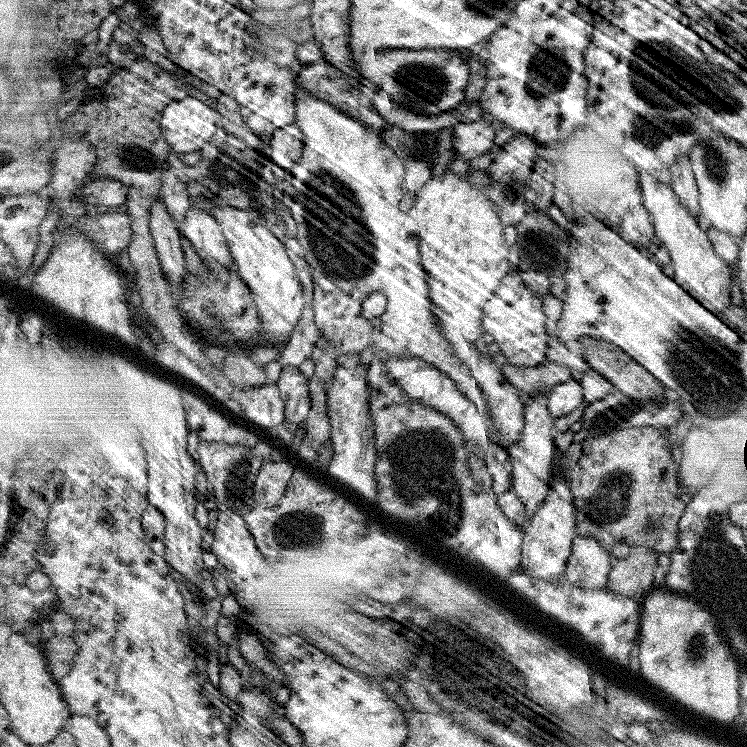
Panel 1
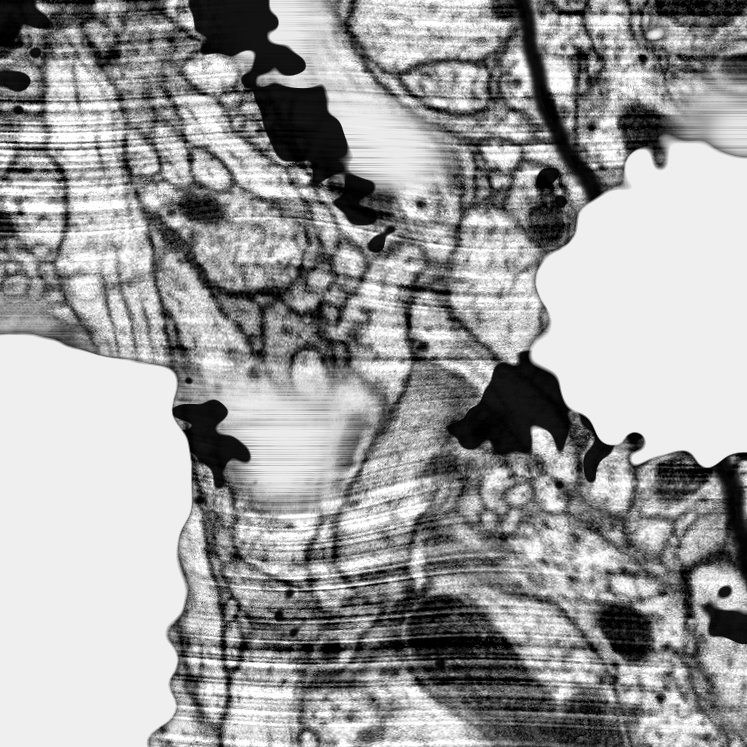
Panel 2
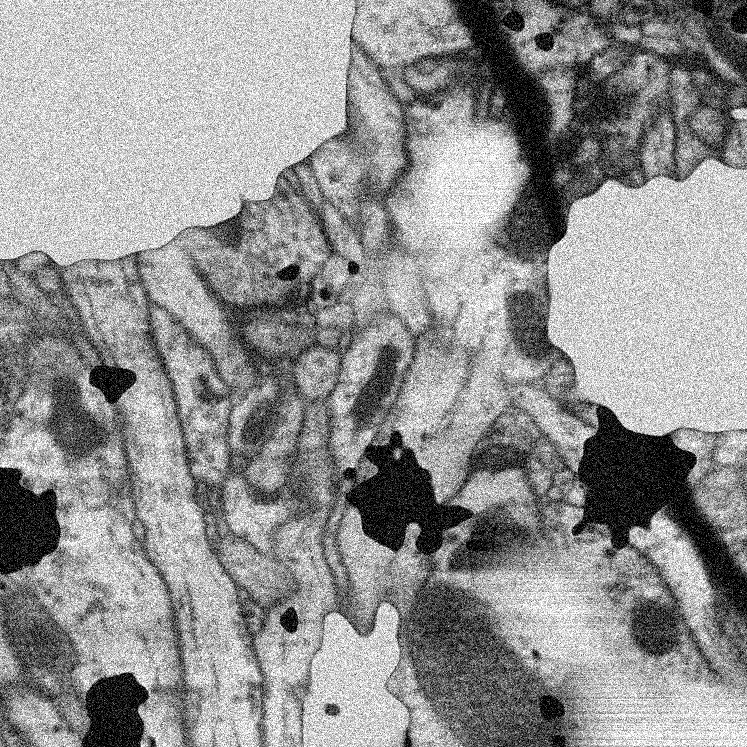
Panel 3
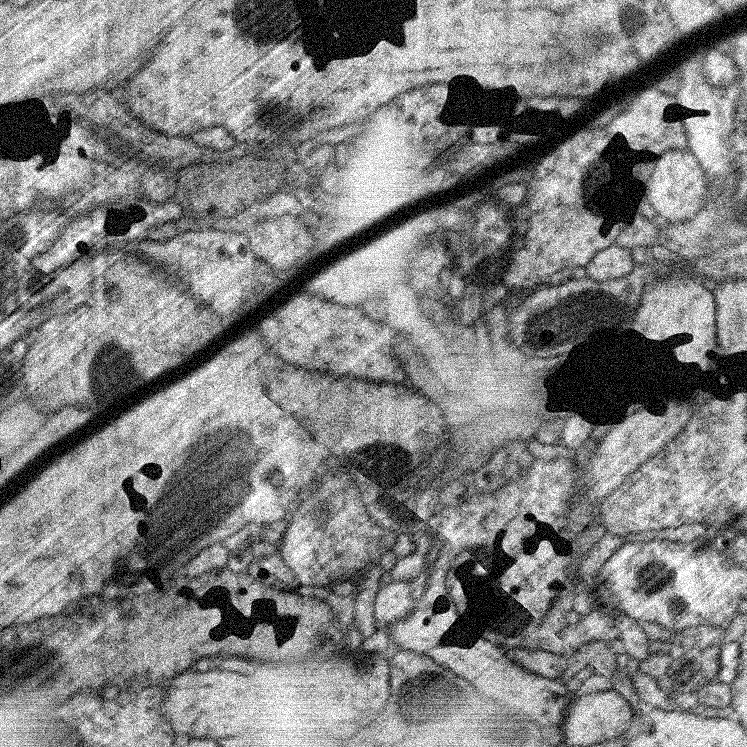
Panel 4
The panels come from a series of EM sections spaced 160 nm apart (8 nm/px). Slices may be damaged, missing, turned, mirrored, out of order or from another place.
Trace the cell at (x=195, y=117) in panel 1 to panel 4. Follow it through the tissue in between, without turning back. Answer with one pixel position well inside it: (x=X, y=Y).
(x=677, y=190)

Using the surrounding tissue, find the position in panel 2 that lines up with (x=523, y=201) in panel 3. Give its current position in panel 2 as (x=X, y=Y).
(x=526, y=204)

